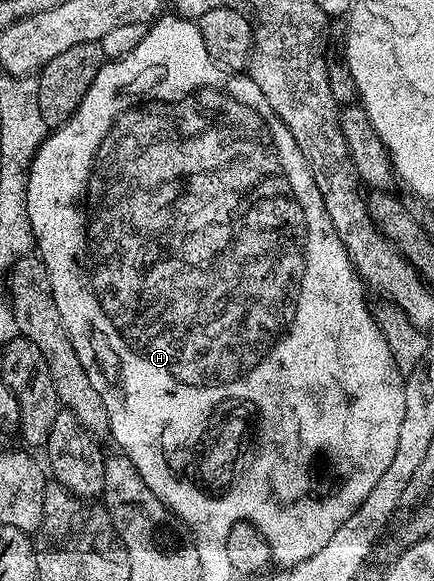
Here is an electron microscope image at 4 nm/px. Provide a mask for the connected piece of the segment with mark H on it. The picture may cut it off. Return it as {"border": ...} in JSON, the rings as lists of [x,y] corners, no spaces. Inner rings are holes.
{"border":[[[162,16],[152,23],[146,29],[143,40],[139,40],[137,47],[132,52],[127,52],[127,56],[106,61],[105,65],[99,68],[95,80],[91,80],[91,88],[87,88],[87,96],[83,96],[77,111],[62,126],[56,127],[38,147],[37,154],[34,155],[33,162],[29,165],[27,216],[31,220],[36,253],[39,255],[41,263],[47,268],[55,308],[59,308],[63,328],[75,348],[75,356],[79,356],[79,364],[83,364],[83,372],[87,372],[87,380],[91,380],[95,392],[99,392],[99,396],[103,396],[103,404],[107,408],[107,420],[109,421],[108,437],[114,438],[117,441],[116,449],[125,454],[131,460],[131,464],[135,464],[139,476],[143,476],[143,484],[147,484],[147,488],[151,488],[151,492],[155,492],[157,499],[163,505],[168,506],[188,526],[190,534],[193,535],[193,543],[199,552],[199,564],[218,562],[219,552],[227,552],[227,535],[231,533],[231,528],[240,522],[253,522],[261,529],[272,549],[276,546],[285,546],[285,542],[297,542],[297,550],[273,550],[273,558],[277,562],[296,564],[315,556],[315,552],[319,552],[319,548],[327,545],[327,540],[331,540],[331,536],[335,536],[335,528],[339,528],[339,524],[343,524],[343,520],[347,520],[347,516],[351,516],[357,511],[359,504],[363,504],[363,500],[367,500],[367,492],[371,492],[371,488],[375,488],[379,476],[383,476],[383,472],[387,472],[387,467],[390,466],[391,459],[396,454],[399,432],[403,425],[406,379],[399,372],[399,368],[395,368],[395,360],[391,356],[391,348],[385,339],[382,323],[376,322],[372,312],[365,307],[365,300],[362,297],[363,292],[365,293],[363,284],[357,276],[357,271],[353,269],[353,261],[349,258],[347,248],[343,248],[343,240],[339,240],[339,236],[331,224],[331,216],[327,216],[323,196],[311,176],[311,168],[307,164],[303,152],[299,152],[299,144],[295,144],[295,136],[291,136],[291,132],[287,132],[287,124],[283,124],[283,120],[279,120],[279,116],[275,116],[271,104],[267,104],[267,96],[263,96],[263,92],[259,92],[259,84],[255,84],[253,78],[241,72],[223,70],[215,64],[215,60],[211,60],[211,56],[207,56],[207,47],[203,44],[203,36],[199,32],[196,21],[184,16],[169,17]],[[225,394],[241,394],[241,398],[253,398],[253,402],[257,402],[257,406],[261,406],[261,410],[265,410],[265,430],[261,430],[261,458],[257,458],[257,462],[253,462],[253,470],[249,470],[249,474],[245,474],[245,478],[241,478],[241,482],[237,482],[237,490],[233,490],[233,494],[229,494],[229,498],[225,498],[225,502],[209,502],[209,498],[201,498],[201,494],[197,494],[197,490],[193,490],[193,486],[189,486],[189,482],[185,482],[185,474],[181,474],[181,466],[185,466],[185,454],[189,454],[189,442],[193,442],[193,438],[197,438],[197,434],[201,434],[201,422],[205,422],[205,414],[209,414],[209,406],[213,406],[213,402],[221,402],[221,398],[225,398]],[[285,422],[297,422],[297,434],[292,434]]]}

